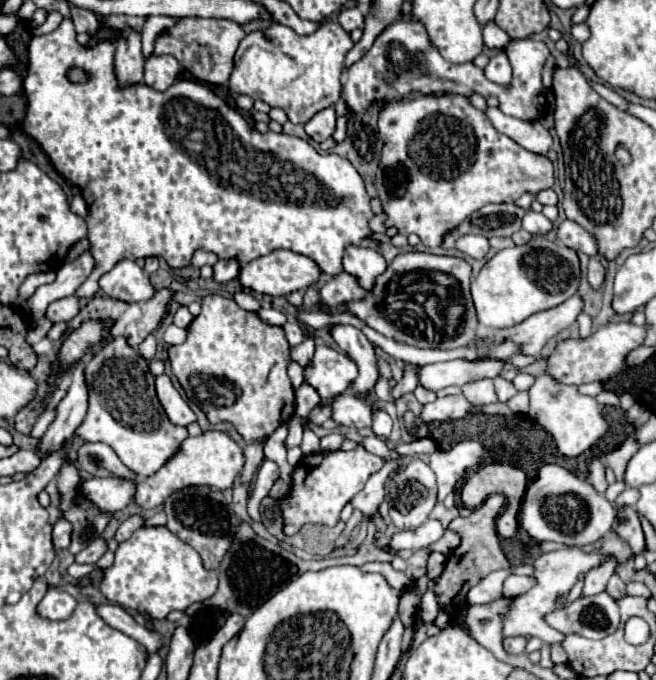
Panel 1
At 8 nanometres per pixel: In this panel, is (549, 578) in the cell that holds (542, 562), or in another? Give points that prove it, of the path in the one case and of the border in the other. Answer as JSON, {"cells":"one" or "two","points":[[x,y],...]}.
{"cells":"one","points":[[547,570]]}

